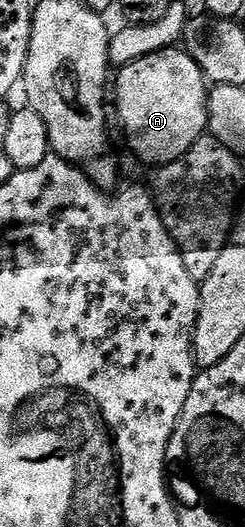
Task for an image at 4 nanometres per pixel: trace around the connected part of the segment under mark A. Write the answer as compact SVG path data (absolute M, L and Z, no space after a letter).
M172 48L169 50L158 50L153 52L149 56L145 56L141 60L133 60L133 64L122 67L118 71L119 79L114 79L113 90L115 86L115 102L113 102L114 109L119 112L119 119L123 125L123 133L125 135L126 141L131 142L131 146L135 149L135 154L139 158L144 158L147 162L155 162L154 164L162 164L165 162L172 162L177 160L183 154L188 154L188 152L193 148L193 144L199 138L204 137L208 133L207 128L207 95L209 93L209 83L206 78L204 78L201 68L197 63L195 63L190 56L187 55L186 49L183 48Z

